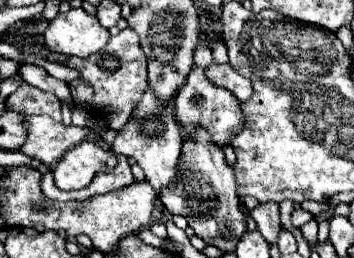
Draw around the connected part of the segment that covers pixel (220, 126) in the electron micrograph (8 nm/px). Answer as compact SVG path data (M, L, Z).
M193 68L191 74L187 76L187 84L175 96L175 118L187 136L195 136L197 128L201 128L211 136L211 140L217 146L223 148L223 144L231 144L235 132L239 132L243 110L241 110L241 102L235 100L231 92L213 86L201 68Z

